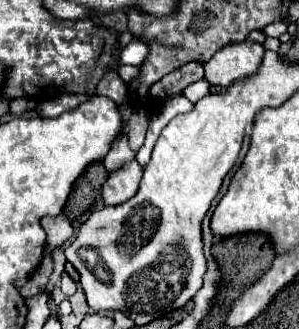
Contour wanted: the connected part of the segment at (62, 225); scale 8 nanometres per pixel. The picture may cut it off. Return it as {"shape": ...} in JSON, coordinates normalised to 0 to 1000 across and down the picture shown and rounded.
{"shape":[[[187,653],[187,660],[140,660],[134,672],[140,696],[154,702],[154,751],[167,763],[194,757],[201,745],[214,745],[234,720],[241,720],[241,684],[214,653]]]}

